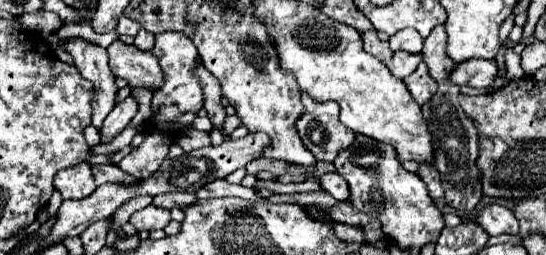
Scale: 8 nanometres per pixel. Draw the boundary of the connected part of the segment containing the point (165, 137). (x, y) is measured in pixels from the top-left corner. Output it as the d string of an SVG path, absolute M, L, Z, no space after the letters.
M172 30L164 32L164 34L156 34L156 44L152 48L152 54L160 62L160 68L164 72L164 82L152 96L152 106L150 106L152 116L150 116L150 122L146 124L144 142L134 152L124 156L118 164L124 172L132 174L134 178L148 178L150 174L154 174L160 168L160 164L168 158L170 146L176 140L176 138L172 138L174 122L180 116L184 116L186 112L198 112L202 108L202 102L204 102L200 82L192 76L192 68L194 68L194 60L198 56L198 50L186 34L172 32Z

